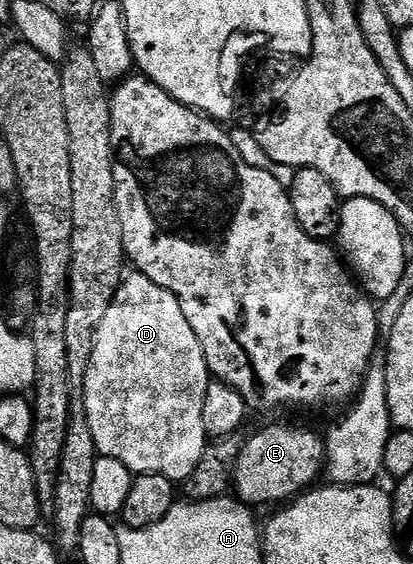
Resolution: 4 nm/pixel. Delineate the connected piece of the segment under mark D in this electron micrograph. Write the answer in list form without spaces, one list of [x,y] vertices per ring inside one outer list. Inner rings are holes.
[[[137,271],[124,275],[123,283],[119,285],[117,294],[111,299],[109,311],[101,321],[101,330],[97,330],[97,342],[93,346],[93,358],[89,358],[85,378],[83,379],[83,397],[85,410],[89,418],[89,430],[93,430],[93,442],[97,442],[100,456],[117,458],[117,462],[125,462],[125,466],[132,474],[161,474],[173,482],[187,480],[193,470],[197,470],[197,462],[201,462],[201,454],[205,454],[209,437],[205,430],[205,394],[207,387],[213,382],[213,377],[207,371],[205,354],[201,350],[201,342],[197,342],[197,334],[193,334],[193,326],[189,326],[189,318],[181,310],[177,298],[169,290],[157,286],[149,278],[145,278]]]

